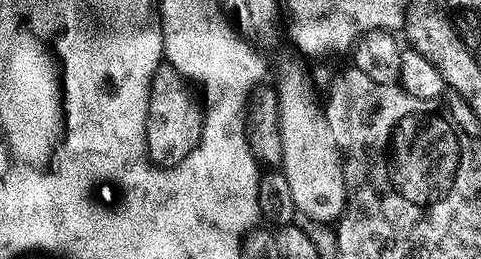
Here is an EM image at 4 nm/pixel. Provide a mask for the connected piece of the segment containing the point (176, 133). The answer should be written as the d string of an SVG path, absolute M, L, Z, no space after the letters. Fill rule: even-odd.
M163 62L152 77L149 92L147 132L149 155L162 166L173 166L197 146L202 135L204 109L184 75L169 63Z

